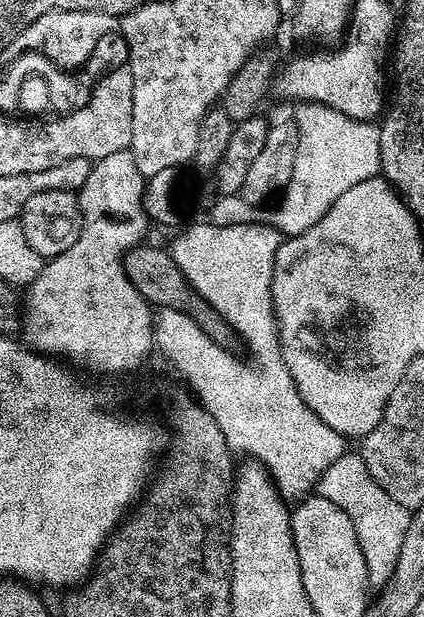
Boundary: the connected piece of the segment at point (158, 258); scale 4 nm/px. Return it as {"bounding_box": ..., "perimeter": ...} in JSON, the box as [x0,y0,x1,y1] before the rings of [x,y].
{"bounding_box":[123,245,229,341],"perimeter":[[[140,245],[130,247],[127,254],[123,256],[123,268],[129,277],[129,281],[139,293],[141,297],[156,308],[174,307],[176,310],[186,311],[191,318],[203,328],[206,334],[210,335],[216,341],[226,340],[229,335],[229,328],[214,311],[208,308],[204,299],[192,291],[186,279],[183,278],[181,269],[176,265],[175,259],[170,250],[159,247],[147,247],[148,245]]]}

